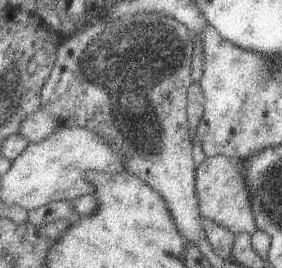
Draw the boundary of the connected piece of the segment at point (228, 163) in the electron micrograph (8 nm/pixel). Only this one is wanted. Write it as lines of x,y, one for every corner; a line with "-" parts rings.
217,155
208,157
198,165
198,196
202,205
202,213
207,219
217,221
235,233
236,237
243,233
257,233
258,221
255,217
251,187
247,179
249,167
242,158

